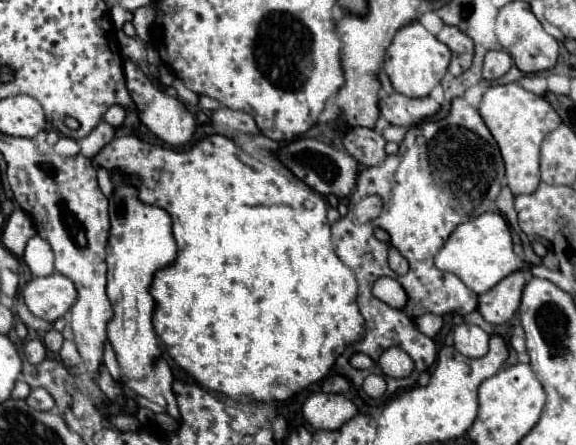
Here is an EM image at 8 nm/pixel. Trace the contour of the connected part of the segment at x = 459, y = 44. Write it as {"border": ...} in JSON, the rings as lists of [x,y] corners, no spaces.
{"border":[[[445,25],[437,39],[441,43],[445,43],[451,49],[451,63],[449,63],[449,73],[451,75],[459,75],[467,69],[467,65],[471,65],[471,57],[473,57],[473,45],[471,39],[465,33],[459,33],[459,29]]]}

